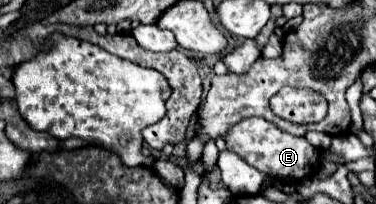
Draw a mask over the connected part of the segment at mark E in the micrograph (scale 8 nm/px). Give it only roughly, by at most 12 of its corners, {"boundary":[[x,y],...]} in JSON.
{"boundary":[[261,117],[225,133],[227,149],[275,179],[299,183],[321,151]]}

